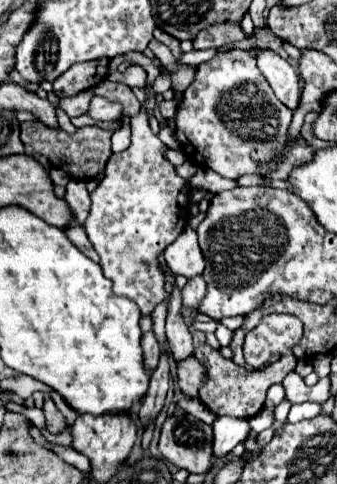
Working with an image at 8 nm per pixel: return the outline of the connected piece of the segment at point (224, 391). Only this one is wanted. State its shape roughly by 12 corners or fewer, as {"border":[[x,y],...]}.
{"border":[[206,342],[194,356],[210,372],[202,404],[216,416],[252,418],[296,356],[248,370]]}

